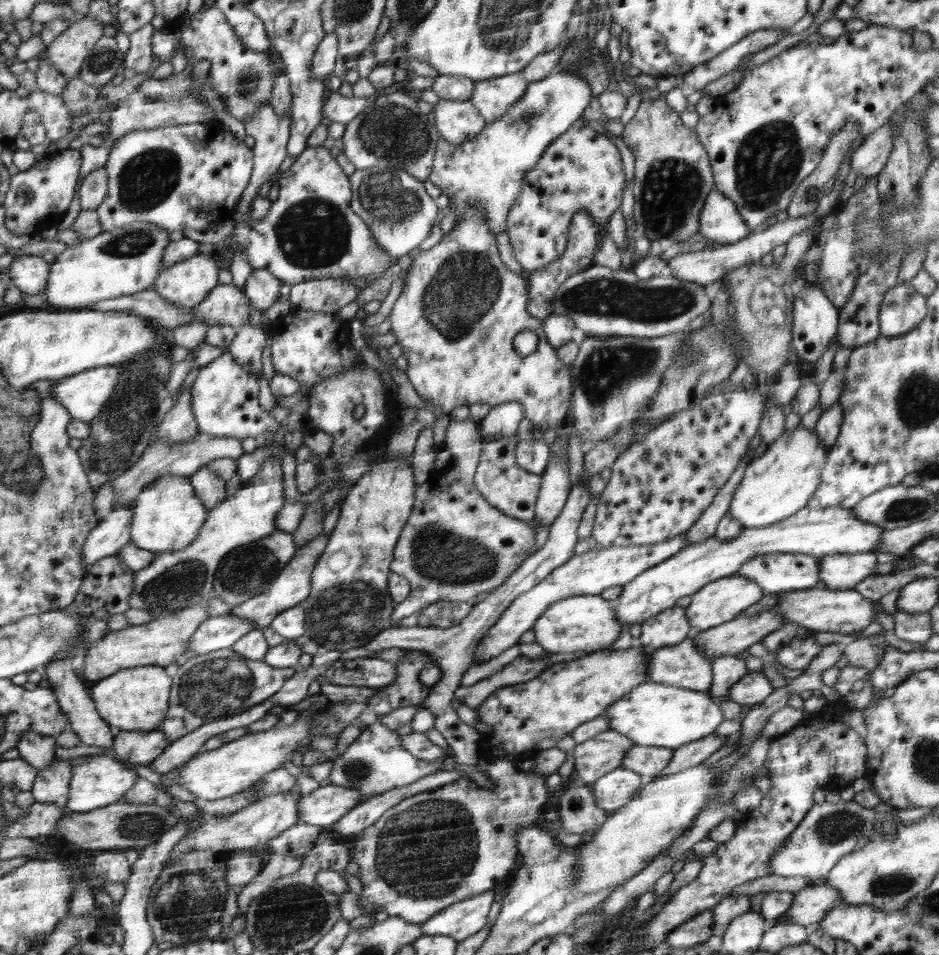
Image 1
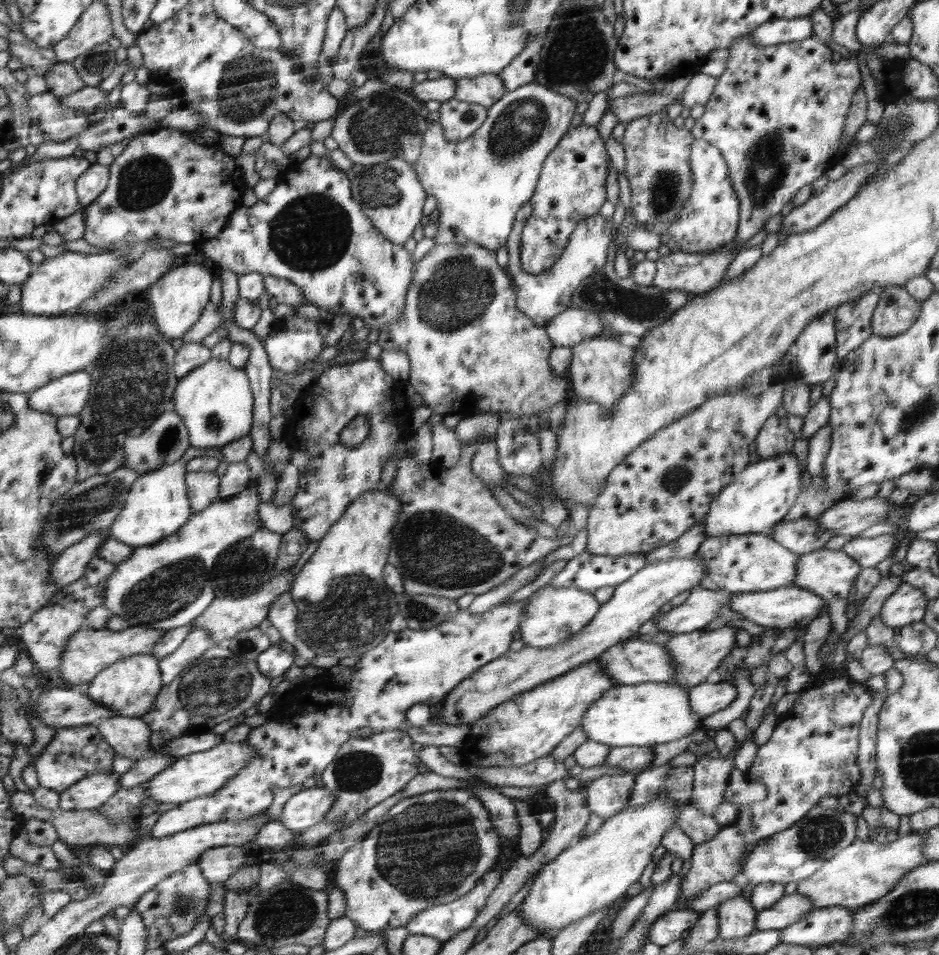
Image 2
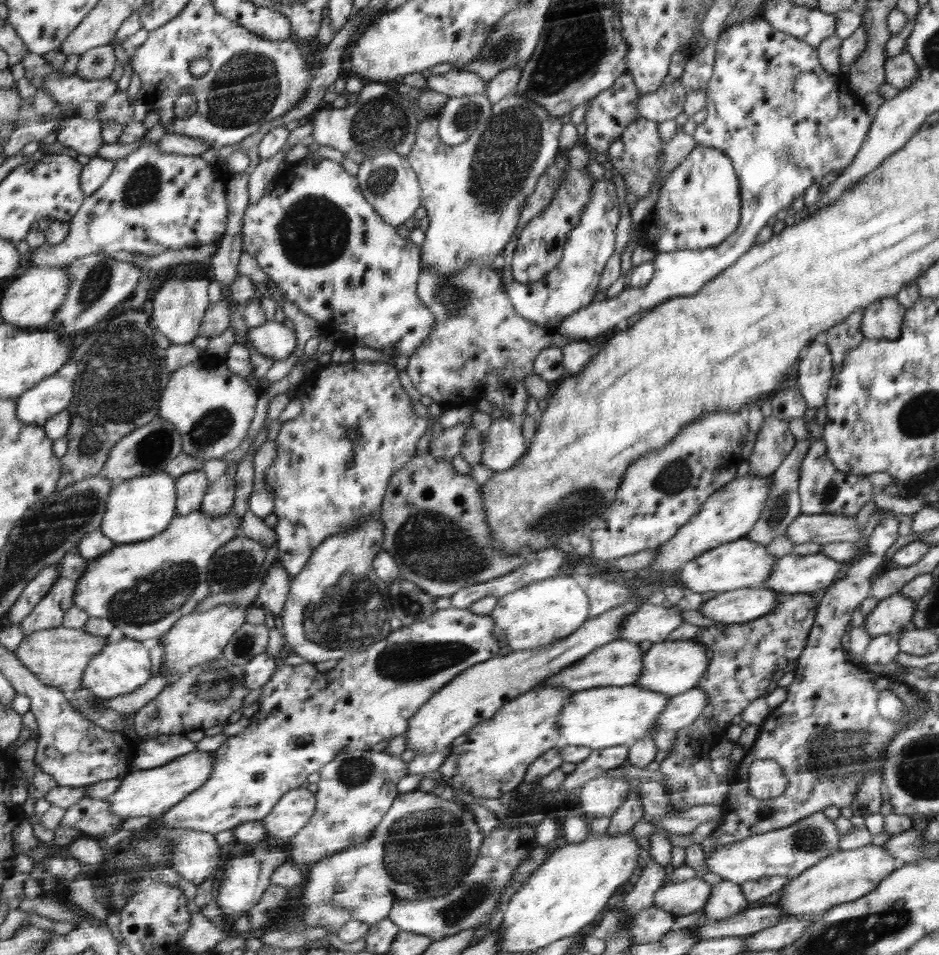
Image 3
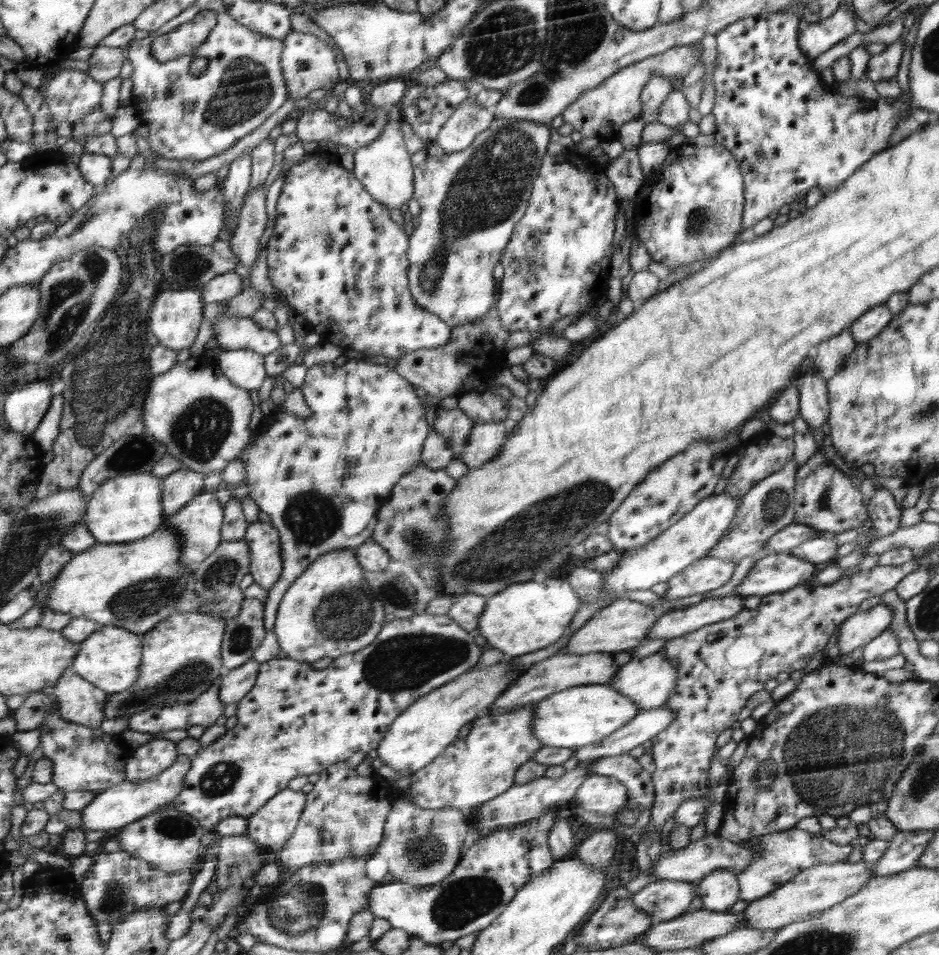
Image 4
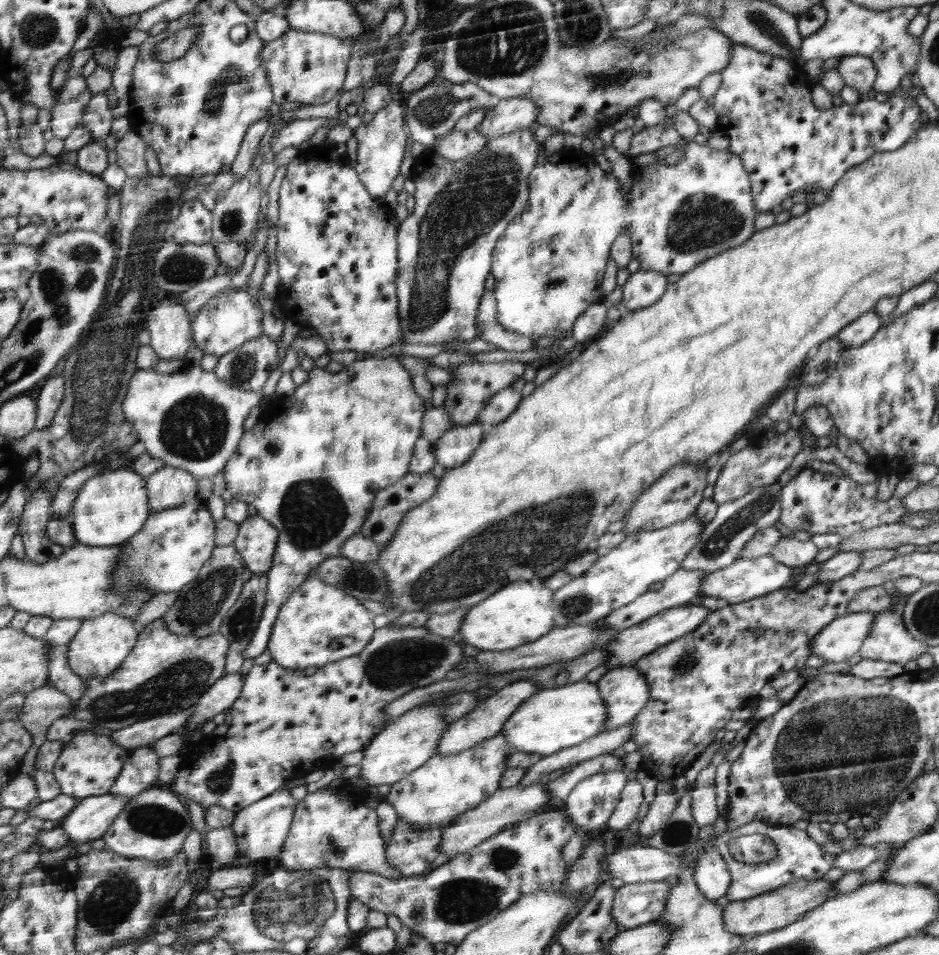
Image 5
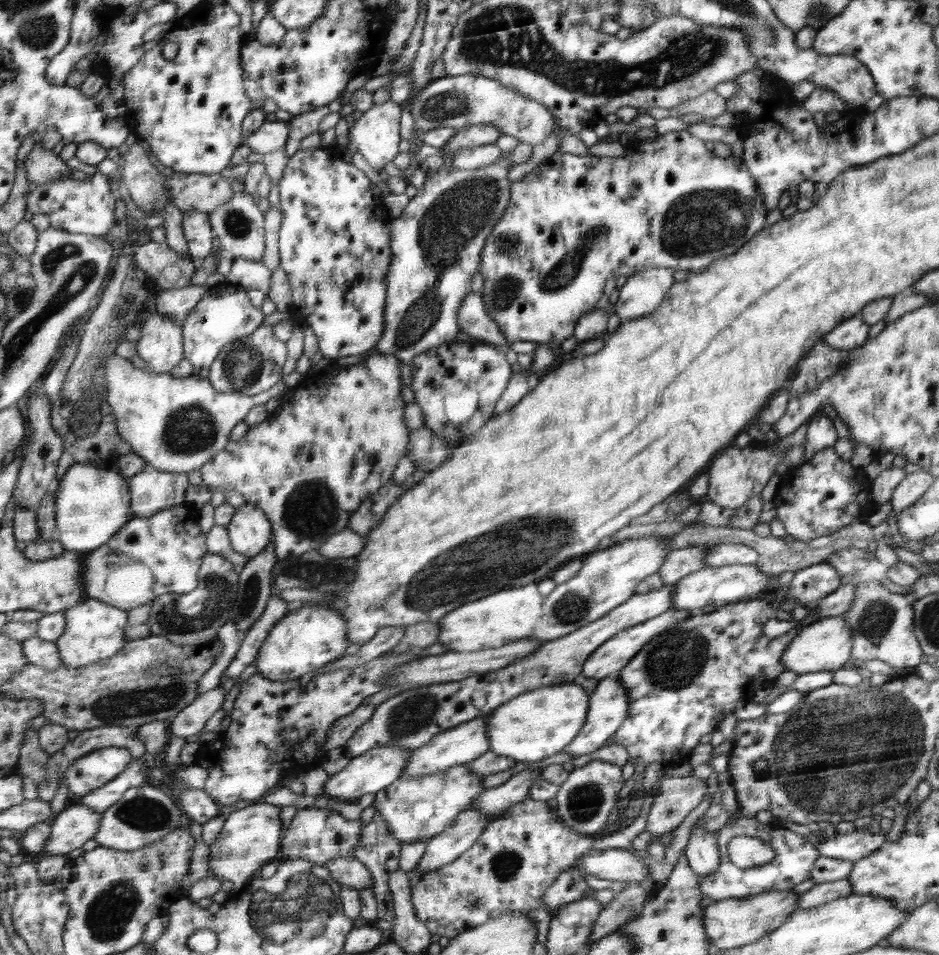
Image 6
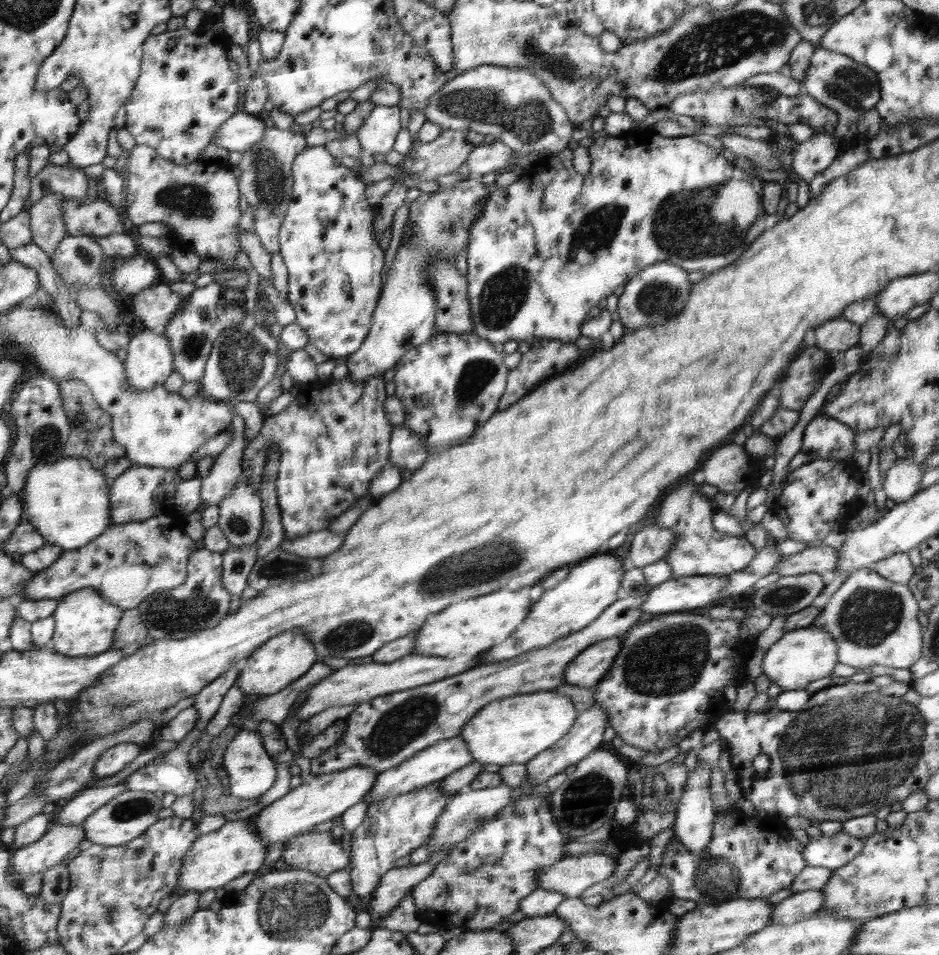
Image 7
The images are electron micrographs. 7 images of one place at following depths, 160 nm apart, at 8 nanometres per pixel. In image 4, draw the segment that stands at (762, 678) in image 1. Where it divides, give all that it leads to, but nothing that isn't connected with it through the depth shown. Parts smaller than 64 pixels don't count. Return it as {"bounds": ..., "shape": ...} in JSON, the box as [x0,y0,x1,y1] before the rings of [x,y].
{"bounds":[573,705,675,763],"shape":[[[667,705],[642,710],[636,718],[628,721],[622,729],[615,730],[604,740],[575,749],[573,756],[580,763],[593,758],[628,753],[665,729],[674,717],[675,714]]]}

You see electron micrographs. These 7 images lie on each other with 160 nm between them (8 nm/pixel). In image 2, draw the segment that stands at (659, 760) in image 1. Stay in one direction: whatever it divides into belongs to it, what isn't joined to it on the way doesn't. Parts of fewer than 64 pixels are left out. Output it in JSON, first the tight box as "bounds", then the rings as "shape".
{"bounds":[603,745,654,774],"shape":[[[632,745],[612,747],[603,764],[604,766],[616,766],[622,768],[622,770],[639,774],[648,770],[654,755],[651,747]]]}

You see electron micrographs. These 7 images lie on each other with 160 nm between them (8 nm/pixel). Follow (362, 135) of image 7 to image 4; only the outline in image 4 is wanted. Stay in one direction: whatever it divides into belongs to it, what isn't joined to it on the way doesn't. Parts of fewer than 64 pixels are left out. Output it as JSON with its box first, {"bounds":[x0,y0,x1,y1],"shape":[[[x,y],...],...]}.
{"bounds":[352,105,414,208],"shape":[[[398,105],[389,106],[387,123],[382,132],[367,145],[354,151],[354,168],[352,174],[360,178],[364,186],[368,186],[368,192],[388,208],[400,208],[414,197],[414,166],[410,164],[410,154],[404,146],[402,130],[401,109]]]}

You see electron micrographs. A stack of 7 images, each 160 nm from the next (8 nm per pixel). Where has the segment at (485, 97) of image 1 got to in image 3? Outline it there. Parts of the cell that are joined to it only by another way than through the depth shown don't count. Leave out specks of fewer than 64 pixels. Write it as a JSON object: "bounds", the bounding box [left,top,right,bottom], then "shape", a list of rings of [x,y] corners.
{"bounds":[426,71,488,98],"shape":[[[451,71],[444,76],[430,76],[426,86],[449,98],[458,98],[482,94],[488,88],[488,83],[472,72]]]}

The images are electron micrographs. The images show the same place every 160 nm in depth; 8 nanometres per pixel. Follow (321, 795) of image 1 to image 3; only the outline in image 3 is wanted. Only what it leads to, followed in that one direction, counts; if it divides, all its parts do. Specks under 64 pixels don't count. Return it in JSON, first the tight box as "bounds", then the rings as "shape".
{"bounds":[261,787,317,842],"shape":[[[299,787],[283,794],[275,808],[261,820],[267,830],[267,836],[274,836],[282,842],[289,841],[312,818],[317,797],[307,788]]]}

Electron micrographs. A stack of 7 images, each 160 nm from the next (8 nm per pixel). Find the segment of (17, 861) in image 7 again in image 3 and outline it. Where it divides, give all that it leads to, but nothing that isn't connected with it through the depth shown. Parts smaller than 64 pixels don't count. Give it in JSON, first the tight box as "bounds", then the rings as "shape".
{"bounds":[109,751,218,821],"shape":[[[194,751],[179,756],[164,766],[150,770],[129,771],[120,783],[119,789],[109,795],[110,812],[124,821],[134,818],[134,816],[159,817],[172,809],[174,805],[178,805],[184,797],[188,797],[196,789],[202,788],[212,778],[216,761],[218,759],[215,758],[213,751]]]}

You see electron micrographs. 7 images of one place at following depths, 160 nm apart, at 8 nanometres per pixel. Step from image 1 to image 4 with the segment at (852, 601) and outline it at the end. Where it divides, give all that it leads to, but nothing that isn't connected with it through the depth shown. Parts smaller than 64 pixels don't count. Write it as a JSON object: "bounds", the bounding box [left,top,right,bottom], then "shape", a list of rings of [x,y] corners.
{"bounds":[647,596,744,640],"shape":[[[726,596],[702,600],[696,605],[683,609],[673,608],[668,613],[660,614],[647,638],[667,638],[672,640],[678,636],[694,632],[707,624],[727,619],[744,607],[744,596]]]}

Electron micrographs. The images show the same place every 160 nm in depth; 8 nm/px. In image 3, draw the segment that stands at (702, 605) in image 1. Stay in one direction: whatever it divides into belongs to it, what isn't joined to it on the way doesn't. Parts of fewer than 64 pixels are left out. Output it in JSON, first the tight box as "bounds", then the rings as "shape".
{"bounds":[620,603,682,643],"shape":[[[644,603],[635,613],[627,616],[620,639],[636,643],[643,640],[653,643],[664,641],[670,632],[682,624],[680,611],[676,607],[668,609],[663,605]]]}

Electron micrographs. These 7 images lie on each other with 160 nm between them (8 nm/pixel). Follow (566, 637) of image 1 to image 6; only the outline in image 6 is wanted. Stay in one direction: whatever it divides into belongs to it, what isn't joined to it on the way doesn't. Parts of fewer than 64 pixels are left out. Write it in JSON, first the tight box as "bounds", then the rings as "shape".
{"bounds":[437,583,545,653],"shape":[[[532,583],[490,594],[488,598],[467,602],[456,612],[448,613],[439,621],[437,641],[450,651],[466,653],[519,641],[536,630],[543,616],[544,600],[545,597],[539,593],[537,583]]]}

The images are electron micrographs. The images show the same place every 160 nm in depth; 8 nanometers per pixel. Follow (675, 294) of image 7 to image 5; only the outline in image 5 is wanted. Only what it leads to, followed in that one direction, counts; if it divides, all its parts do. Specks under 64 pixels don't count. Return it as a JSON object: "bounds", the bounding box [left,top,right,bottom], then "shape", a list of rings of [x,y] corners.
{"bounds":[620,270,667,312],"shape":[[[657,270],[632,273],[623,290],[620,306],[623,312],[636,311],[654,304],[667,290],[667,275]]]}

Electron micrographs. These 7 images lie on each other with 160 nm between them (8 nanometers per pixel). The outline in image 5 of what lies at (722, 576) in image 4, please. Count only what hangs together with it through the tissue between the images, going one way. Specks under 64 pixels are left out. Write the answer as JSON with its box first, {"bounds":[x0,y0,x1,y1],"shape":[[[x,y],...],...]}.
{"bounds":[603,569,707,632],"shape":[[[680,569],[662,581],[662,586],[658,590],[648,590],[642,596],[636,598],[635,601],[632,601],[630,605],[624,605],[622,609],[607,614],[603,622],[607,622],[607,628],[611,628],[615,632],[621,632],[621,630],[630,628],[631,626],[639,625],[640,622],[647,621],[649,618],[655,617],[665,610],[689,604],[689,601],[702,589],[702,584],[706,580],[707,574],[707,570]]]}

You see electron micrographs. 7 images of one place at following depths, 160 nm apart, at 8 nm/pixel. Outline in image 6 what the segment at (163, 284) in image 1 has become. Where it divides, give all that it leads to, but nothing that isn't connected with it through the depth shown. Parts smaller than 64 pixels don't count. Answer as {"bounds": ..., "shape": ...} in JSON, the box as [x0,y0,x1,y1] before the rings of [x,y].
{"bounds":[136,314,183,374],"shape":[[[152,314],[142,328],[142,335],[136,342],[138,356],[145,360],[147,368],[153,374],[168,373],[183,358],[183,327],[179,322],[164,314]]]}

